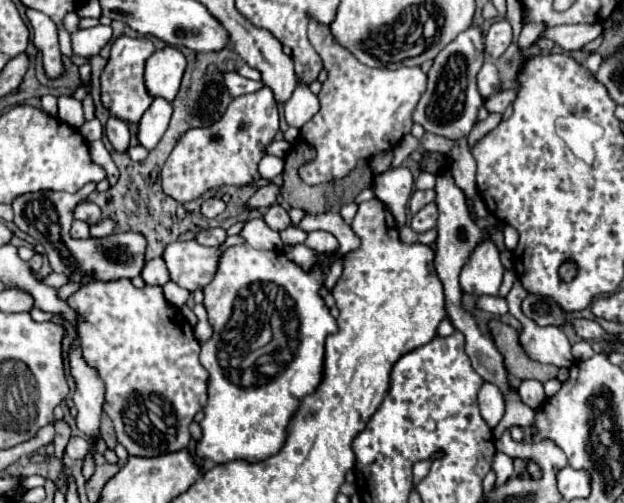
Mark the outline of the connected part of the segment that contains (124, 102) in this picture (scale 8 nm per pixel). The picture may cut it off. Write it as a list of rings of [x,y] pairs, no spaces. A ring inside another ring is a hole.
[[[121,36],[111,46],[111,56],[101,72],[101,102],[103,106],[115,116],[131,124],[139,124],[145,110],[151,106],[153,96],[145,88],[143,80],[143,66],[145,60],[155,52],[155,46],[149,38],[129,38]]]

